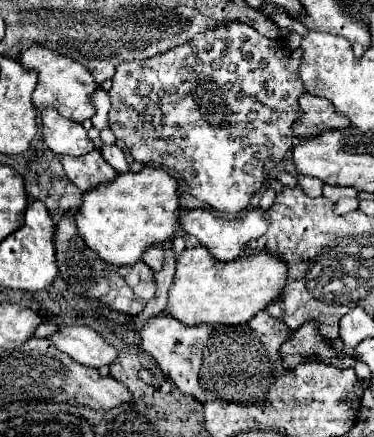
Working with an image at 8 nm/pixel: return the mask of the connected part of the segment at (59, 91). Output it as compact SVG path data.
M33 44L31 48L23 50L21 62L25 64L25 68L35 68L39 74L39 82L33 92L33 104L37 110L55 108L61 116L71 118L71 120L79 120L79 122L93 116L95 108L89 102L89 94L97 88L97 84L95 84L91 72L83 64L79 64L79 62L75 62L75 60L71 60L51 48L43 48L39 44Z

